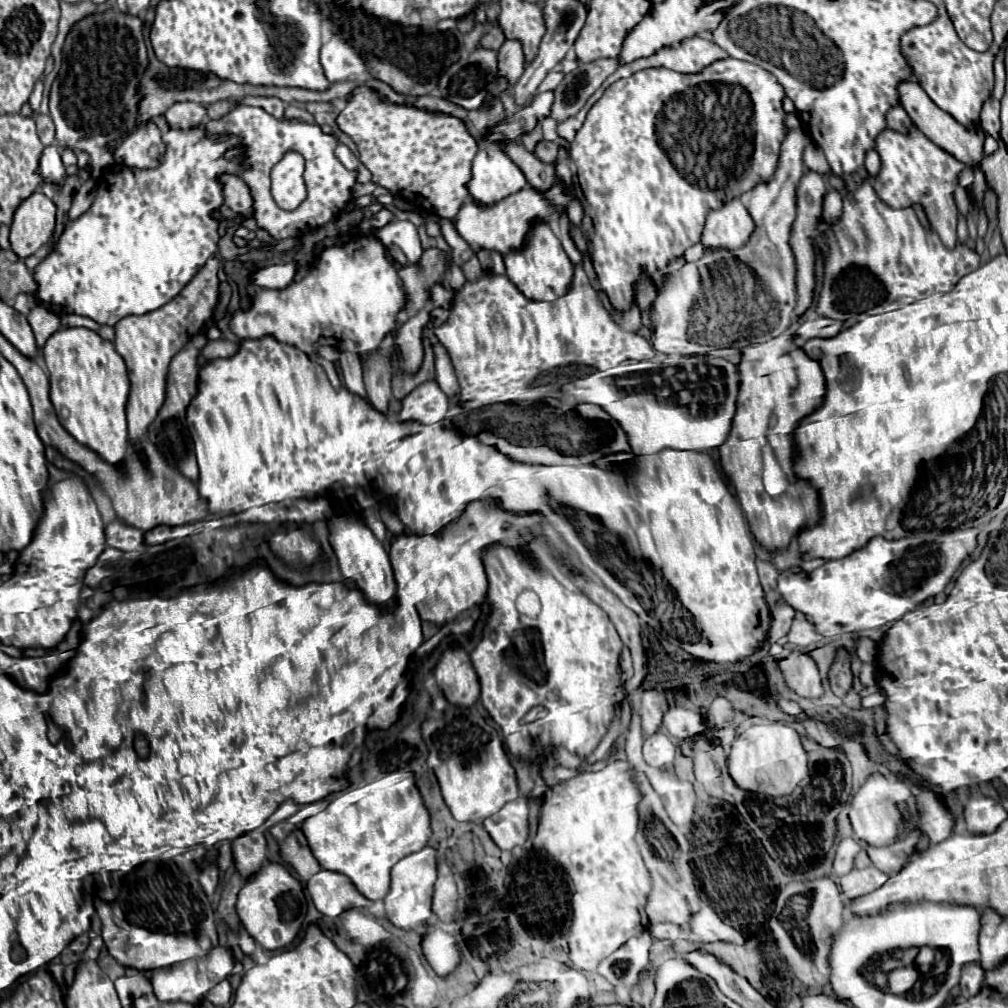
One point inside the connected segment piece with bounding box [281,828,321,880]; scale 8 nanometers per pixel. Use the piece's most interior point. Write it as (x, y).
(295, 850)

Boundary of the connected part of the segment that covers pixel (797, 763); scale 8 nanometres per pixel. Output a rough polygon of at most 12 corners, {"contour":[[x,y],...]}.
{"contour":[[783,722],[747,728],[727,764],[741,790],[785,796],[807,752]]}

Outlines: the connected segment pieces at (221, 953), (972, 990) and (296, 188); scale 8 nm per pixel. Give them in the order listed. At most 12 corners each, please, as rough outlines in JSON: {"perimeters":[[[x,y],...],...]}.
{"perimeters":[[[215,946],[201,958],[153,970],[163,1002],[197,1004],[231,974],[233,952]],[[965,964],[961,996],[975,996],[985,984],[979,964]],[[289,152],[271,172],[273,200],[283,210],[307,196],[305,160]]]}

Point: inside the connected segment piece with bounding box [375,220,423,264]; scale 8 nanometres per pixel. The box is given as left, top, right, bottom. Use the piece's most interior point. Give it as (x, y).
(404, 234)

